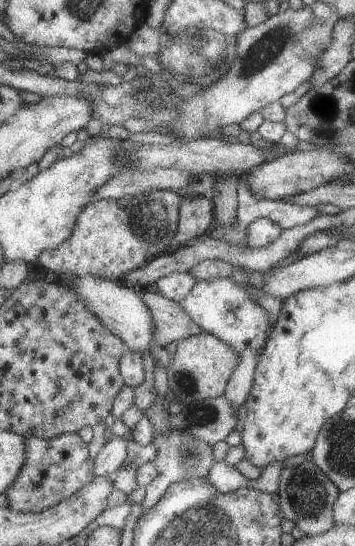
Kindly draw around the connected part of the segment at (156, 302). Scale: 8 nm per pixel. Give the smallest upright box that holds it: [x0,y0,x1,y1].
[139,287,203,346]

